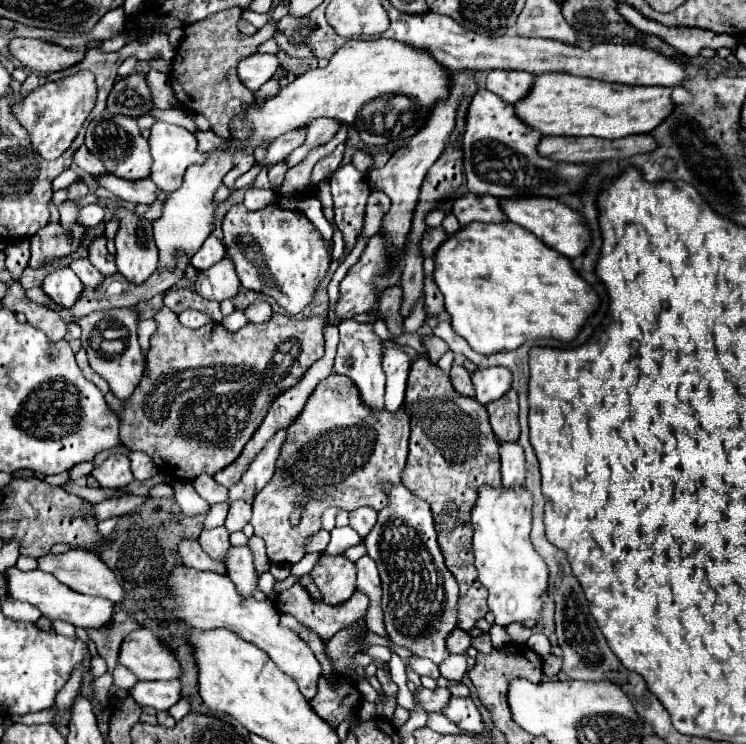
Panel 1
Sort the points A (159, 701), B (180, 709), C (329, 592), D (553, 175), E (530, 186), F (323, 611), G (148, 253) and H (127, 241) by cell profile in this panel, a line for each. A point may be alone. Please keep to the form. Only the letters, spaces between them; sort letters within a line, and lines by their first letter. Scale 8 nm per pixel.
A
B
C
D E
F
G H

